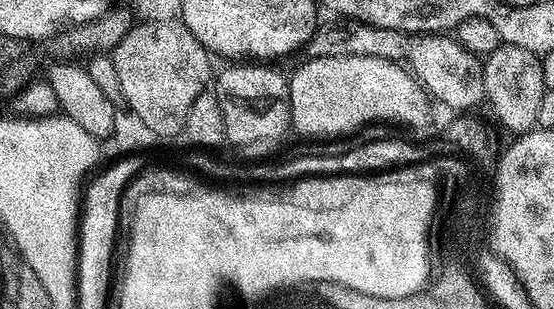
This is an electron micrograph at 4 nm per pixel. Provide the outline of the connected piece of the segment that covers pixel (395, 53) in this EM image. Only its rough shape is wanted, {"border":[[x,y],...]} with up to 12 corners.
{"border":[[319,25],[307,59],[405,63],[435,103],[485,99],[483,63],[445,33]]}

